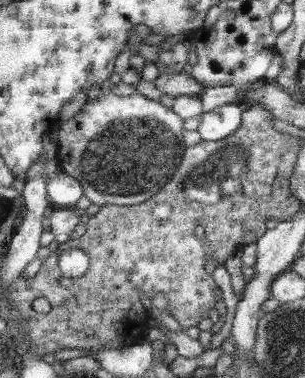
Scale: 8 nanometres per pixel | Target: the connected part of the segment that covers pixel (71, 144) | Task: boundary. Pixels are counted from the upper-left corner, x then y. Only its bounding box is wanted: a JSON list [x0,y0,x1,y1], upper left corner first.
[58,93,187,207]

